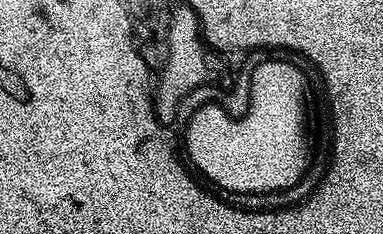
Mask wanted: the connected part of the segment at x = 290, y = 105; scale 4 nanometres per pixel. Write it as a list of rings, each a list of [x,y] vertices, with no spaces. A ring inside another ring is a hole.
[[[264,64],[264,68],[256,72],[256,84],[252,84],[252,112],[246,112],[246,119],[232,124],[224,112],[204,108],[204,112],[192,120],[188,148],[192,148],[192,160],[196,160],[212,180],[220,180],[224,188],[256,192],[256,188],[284,188],[284,184],[292,184],[292,180],[300,176],[300,168],[304,168],[304,84],[300,84],[300,72],[288,68],[288,64]]]

